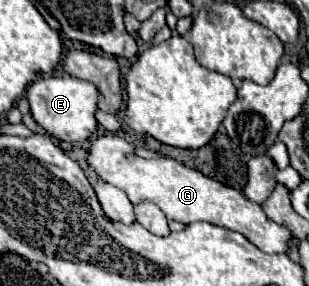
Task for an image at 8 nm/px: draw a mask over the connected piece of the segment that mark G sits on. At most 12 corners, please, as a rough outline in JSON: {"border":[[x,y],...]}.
{"border":[[98,136],[88,164],[132,204],[288,252],[290,228],[244,192],[174,158]]}

